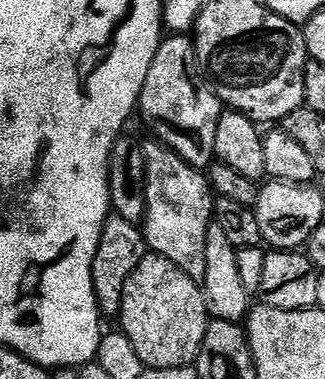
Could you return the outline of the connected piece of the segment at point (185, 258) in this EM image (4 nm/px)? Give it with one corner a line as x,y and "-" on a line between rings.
149,141
144,144
145,152
145,221
143,230
145,232
145,246
150,252
183,269
191,281
204,284
207,277
207,229
213,223
213,201
216,198
235,201
244,207
253,207
257,201
258,184
247,181
247,177
242,177
231,165
223,165
219,162
212,162
207,168
209,183
213,186
213,191
209,188
209,183
204,179
202,172
198,168
187,165
183,157
179,157
169,147
164,147
162,143

